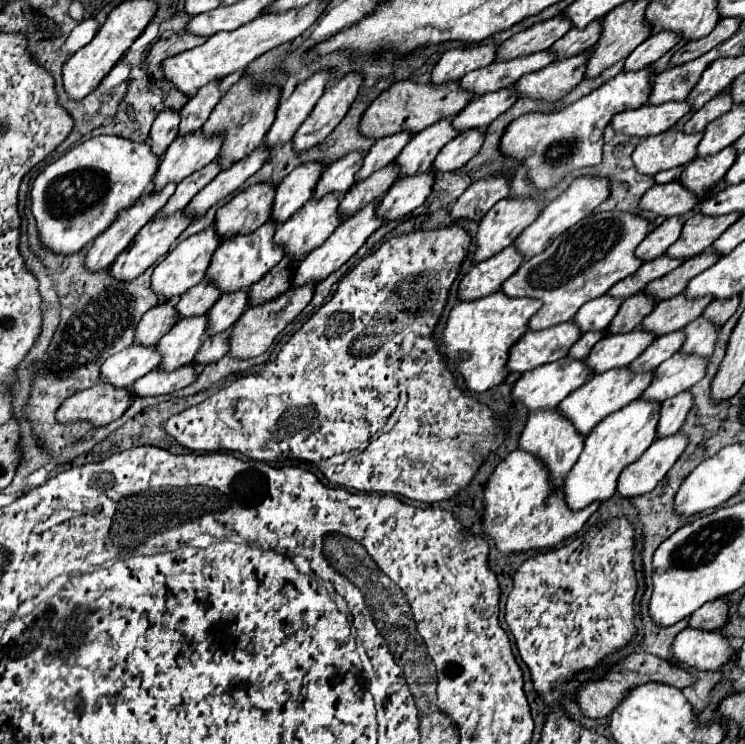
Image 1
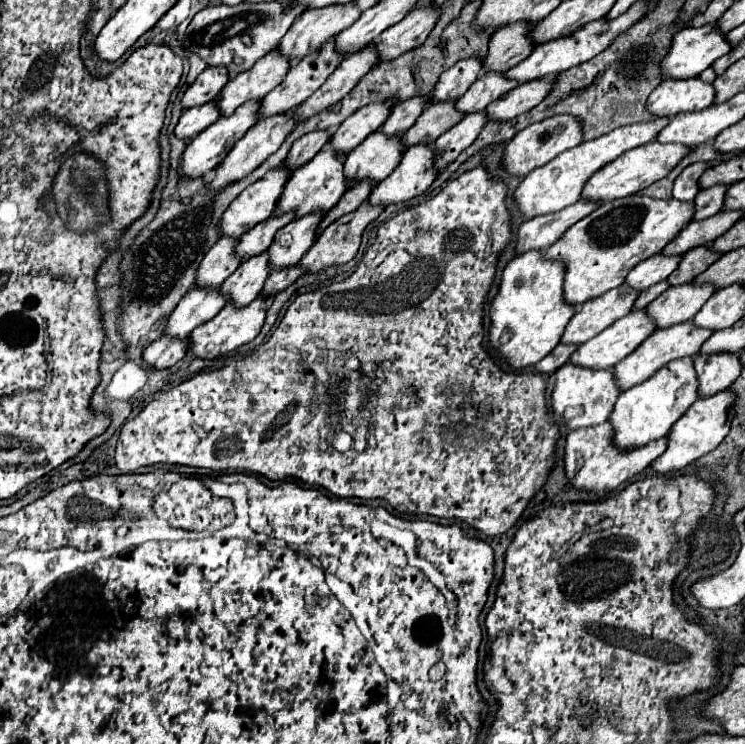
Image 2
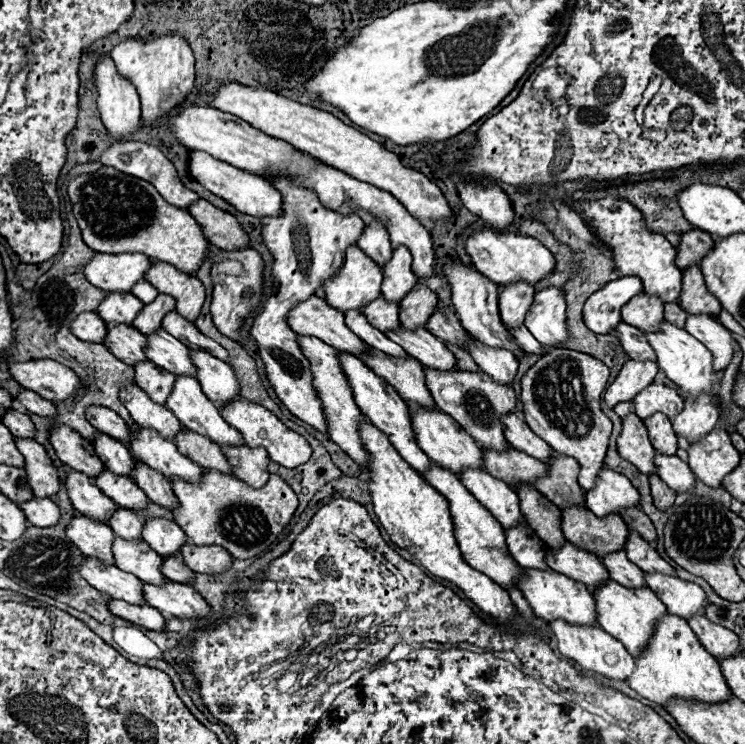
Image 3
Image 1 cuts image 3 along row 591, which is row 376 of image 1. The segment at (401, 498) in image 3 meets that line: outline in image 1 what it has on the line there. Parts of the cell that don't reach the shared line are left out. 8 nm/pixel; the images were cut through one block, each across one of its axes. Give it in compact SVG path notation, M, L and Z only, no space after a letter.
M494 292L482 300L472 300L472 302L460 302L452 308L448 322L442 330L442 340L444 340L444 358L448 364L456 364L454 368L462 374L466 388L470 392L484 392L496 384L500 384L508 372L506 372L506 360L508 360L508 350L510 346L528 330L528 320L540 310L542 302L536 298L508 298L504 292Z

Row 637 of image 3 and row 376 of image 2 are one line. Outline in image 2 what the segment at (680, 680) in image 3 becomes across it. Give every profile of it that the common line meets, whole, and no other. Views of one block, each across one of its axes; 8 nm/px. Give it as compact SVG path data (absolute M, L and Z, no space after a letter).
M680 358L664 368L660 368L654 376L650 376L646 382L624 390L618 396L618 402L614 406L614 412L610 414L610 424L614 430L612 442L622 450L634 450L640 448L652 440L664 438L672 424L698 400L698 382L696 372L690 358Z

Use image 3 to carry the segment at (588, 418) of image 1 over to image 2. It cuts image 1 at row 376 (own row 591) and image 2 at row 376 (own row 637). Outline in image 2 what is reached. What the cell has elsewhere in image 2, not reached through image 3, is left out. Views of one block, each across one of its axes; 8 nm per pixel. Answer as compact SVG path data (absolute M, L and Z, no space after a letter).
M682 322L682 324L676 324L676 326L670 326L670 328L664 328L664 330L656 330L654 334L650 334L632 354L628 354L624 360L620 360L614 368L612 368L612 374L614 374L614 382L620 390L626 390L626 388L632 388L644 380L648 380L652 374L656 374L662 366L666 366L668 362L672 360L678 360L678 358L684 358L684 356L694 356L698 354L702 342L712 334L712 330L704 330L704 328L696 328L694 324L690 326L690 322Z

